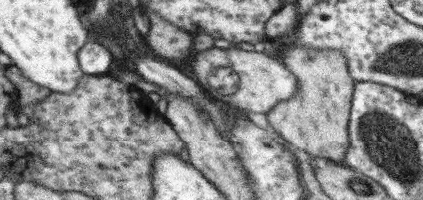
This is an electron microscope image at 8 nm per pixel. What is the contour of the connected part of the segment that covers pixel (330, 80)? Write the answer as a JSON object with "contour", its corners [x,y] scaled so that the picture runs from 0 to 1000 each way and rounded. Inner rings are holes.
{"contour":[[[676,200],[678,250],[667,275],[683,355],[702,385],[702,460],[648,520],[629,575],[643,650],[714,780],[728,795],[809,815],[825,740],[823,610],[835,500],[835,390],[818,280],[804,250],[728,250],[700,210]]]}

